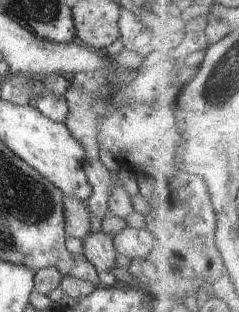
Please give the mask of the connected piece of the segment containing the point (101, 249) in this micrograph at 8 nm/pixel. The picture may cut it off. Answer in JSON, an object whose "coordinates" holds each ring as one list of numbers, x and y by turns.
{"coordinates":[[90,230,83,237,83,254,98,271,104,270,105,273,110,273,115,267,116,252,112,234,104,233,102,230,96,232]]}

